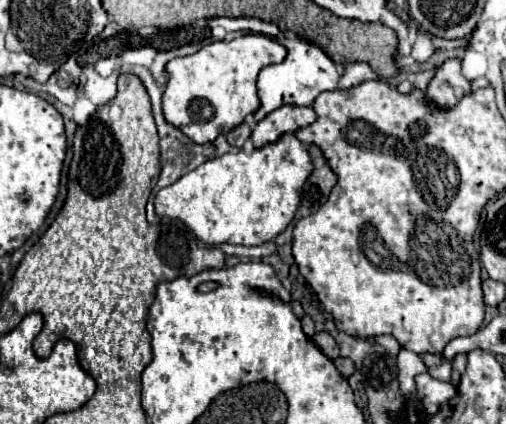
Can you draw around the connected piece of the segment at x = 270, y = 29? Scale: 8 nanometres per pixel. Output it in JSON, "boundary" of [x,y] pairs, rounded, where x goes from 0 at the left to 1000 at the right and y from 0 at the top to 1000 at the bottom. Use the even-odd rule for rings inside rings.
{"boundary":[[[421,42],[411,47],[411,61],[415,66],[439,61],[451,75],[455,71],[490,71],[490,75],[506,75],[506,80],[542,85],[542,90],[557,85],[557,75],[545,57],[522,52],[522,47],[510,47],[510,42]]]}

